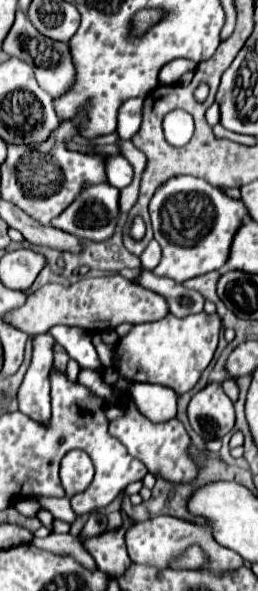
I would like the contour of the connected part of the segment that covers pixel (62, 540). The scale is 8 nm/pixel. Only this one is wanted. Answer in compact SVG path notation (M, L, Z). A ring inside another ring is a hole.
M50 534L46 538L34 538L32 540L34 544L38 544L38 548L44 548L44 550L50 550L50 552L58 552L58 554L72 554L72 558L76 558L78 562L82 562L86 568L96 568L94 564L94 558L82 548L80 540L76 536L70 536L70 534Z

